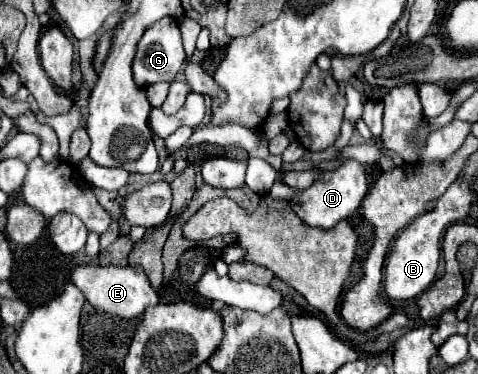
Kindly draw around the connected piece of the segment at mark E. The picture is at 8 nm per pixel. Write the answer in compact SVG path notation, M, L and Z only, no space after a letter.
M83 264L71 272L73 284L85 294L87 302L105 314L119 316L123 320L133 320L145 312L147 306L159 304L159 296L145 278L141 268L117 268L117 266L97 266L97 264Z

